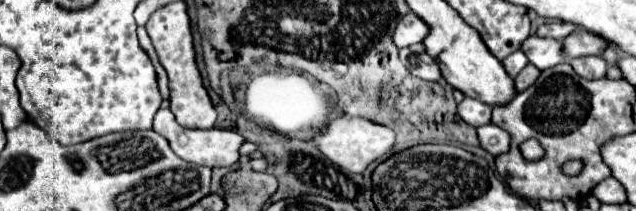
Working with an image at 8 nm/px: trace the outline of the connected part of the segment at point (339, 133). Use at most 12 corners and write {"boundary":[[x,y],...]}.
{"boundary":[[340,117],[314,141],[336,165],[364,173],[396,133]]}

